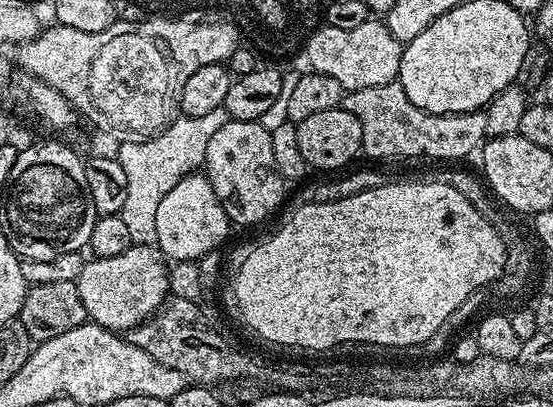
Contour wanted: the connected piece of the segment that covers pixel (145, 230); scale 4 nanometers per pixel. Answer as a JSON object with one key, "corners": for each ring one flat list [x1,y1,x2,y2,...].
{"corners":[[224,108,213,109,208,115,180,117,170,123,155,138,143,142,122,142,115,154,125,171,128,191,125,196,121,216,128,226,129,236,134,245,154,245,157,234,157,207,165,198,165,193,183,179,185,174,196,171,203,163,209,140,230,118]]}

